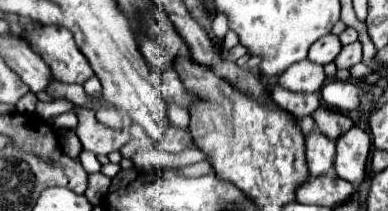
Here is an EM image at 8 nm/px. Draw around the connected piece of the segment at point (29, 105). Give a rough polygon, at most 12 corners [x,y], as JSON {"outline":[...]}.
{"outline":[[28,92],[16,105],[20,113],[35,111],[38,99]]}

